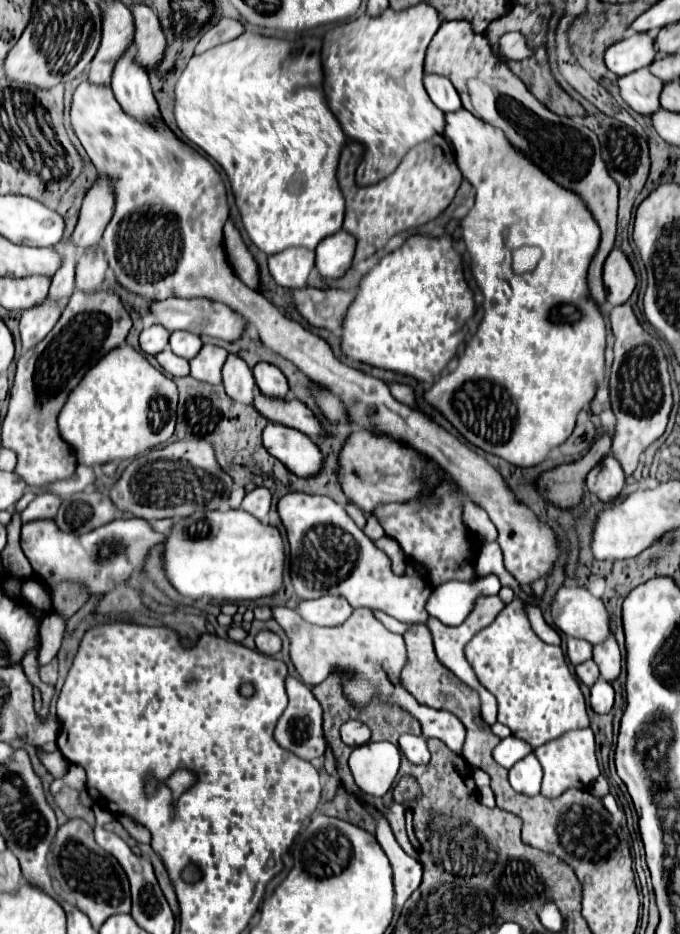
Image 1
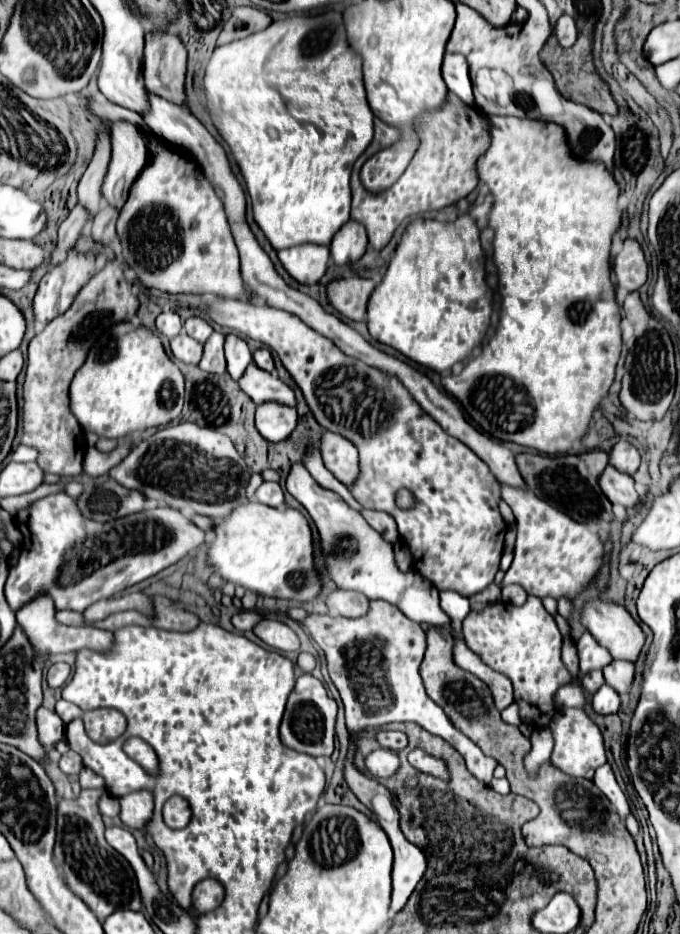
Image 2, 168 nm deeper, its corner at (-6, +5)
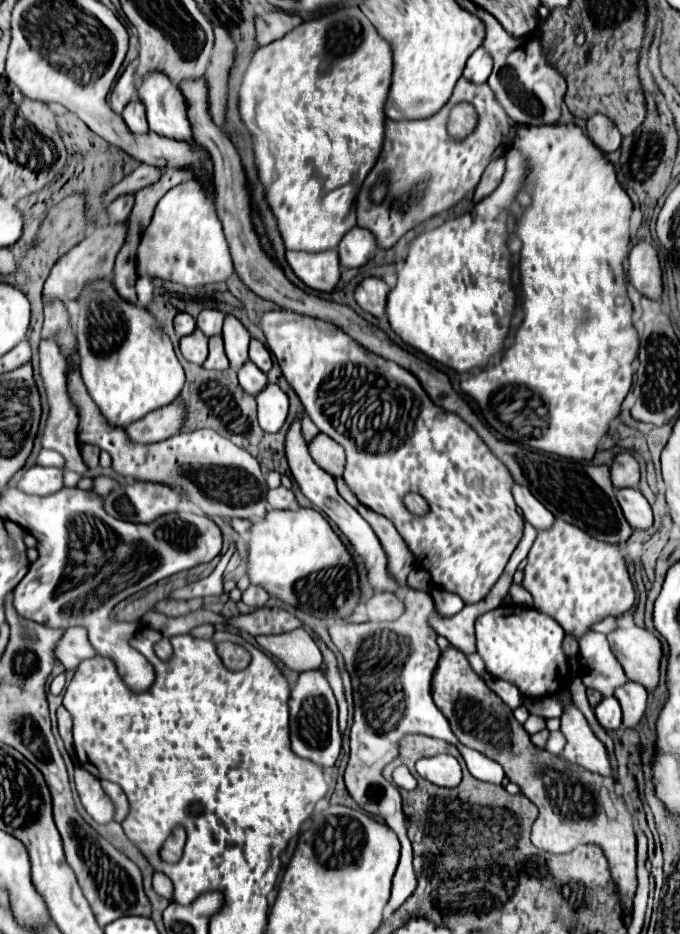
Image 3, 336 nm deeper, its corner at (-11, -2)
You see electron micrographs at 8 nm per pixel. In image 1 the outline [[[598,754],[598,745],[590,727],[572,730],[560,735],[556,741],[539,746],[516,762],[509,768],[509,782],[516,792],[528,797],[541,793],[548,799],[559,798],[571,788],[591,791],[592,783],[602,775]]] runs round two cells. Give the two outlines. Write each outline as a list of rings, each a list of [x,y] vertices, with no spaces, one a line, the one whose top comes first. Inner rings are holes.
[[[590,727],[560,735],[556,741],[548,742],[533,750],[533,754],[538,758],[543,769],[541,795],[548,799],[559,798],[571,788],[591,791],[592,783],[602,775],[598,745]]]
[[[529,752],[526,757],[509,768],[509,782],[519,794],[525,794],[528,797],[537,796],[541,793],[542,780],[542,765],[533,752]]]

